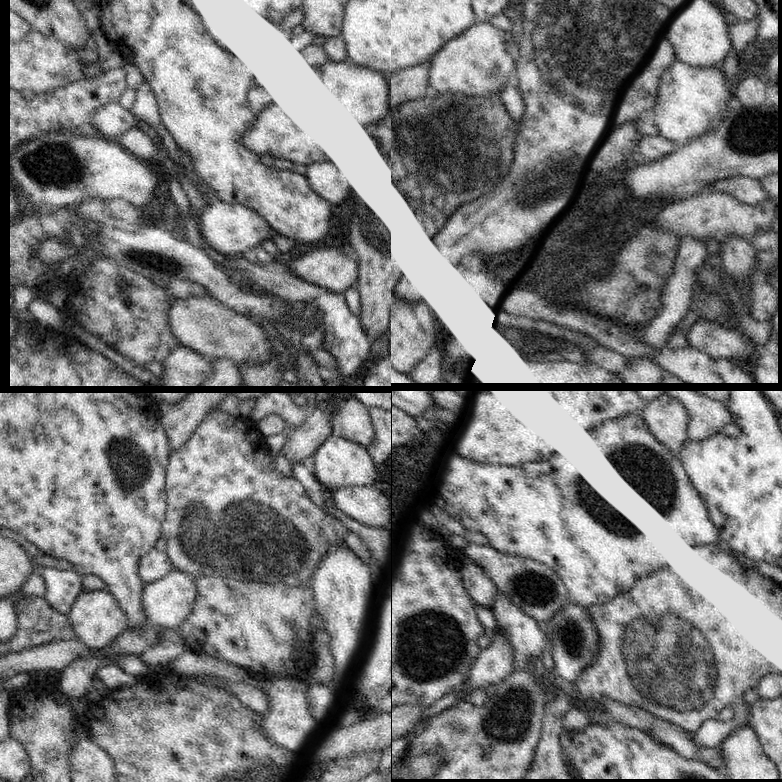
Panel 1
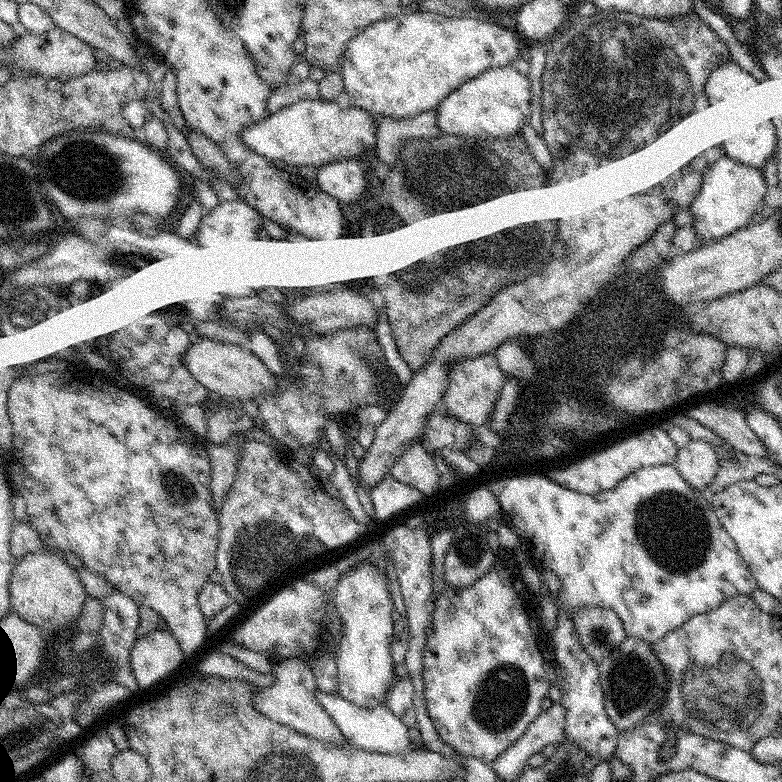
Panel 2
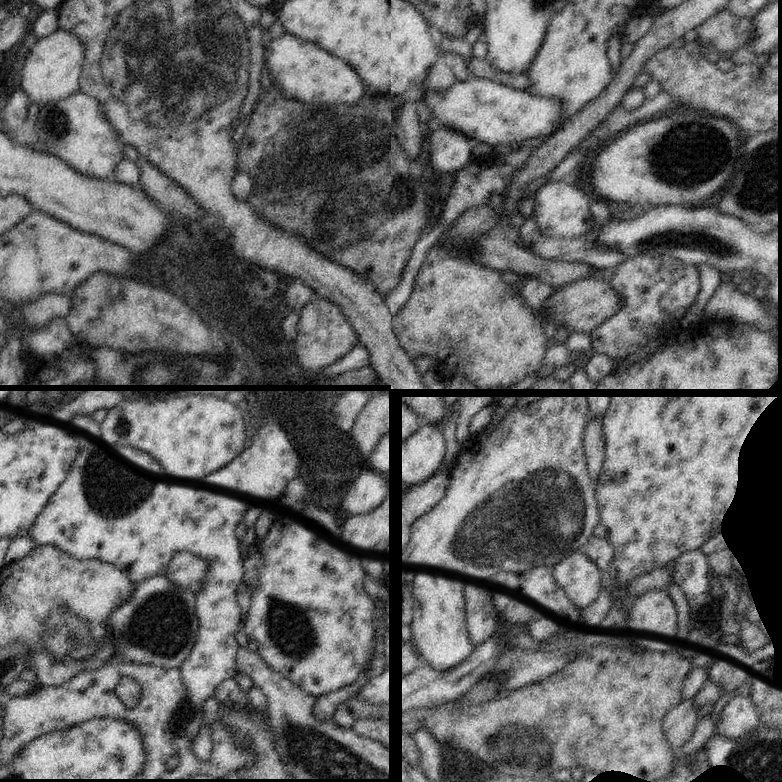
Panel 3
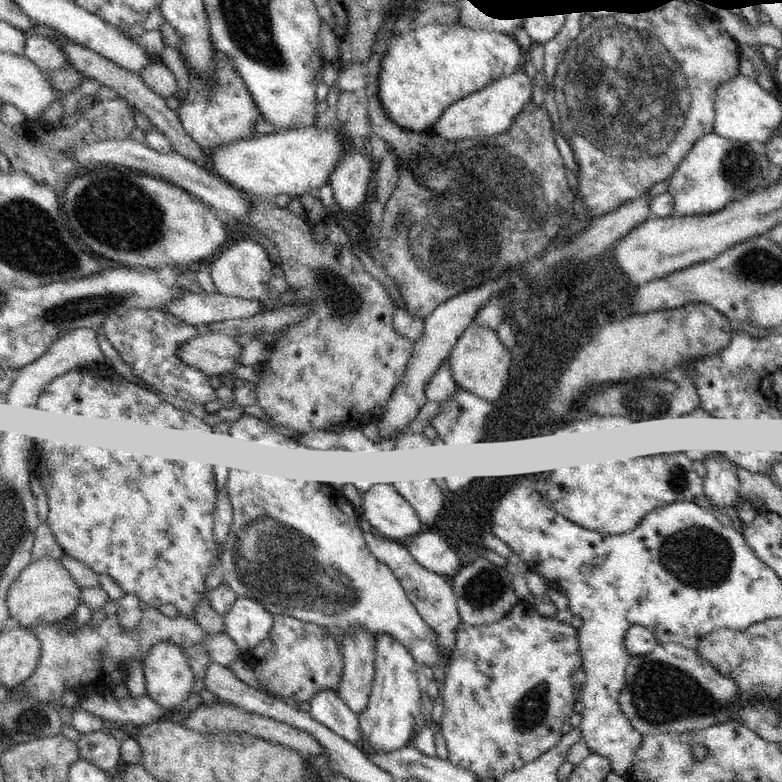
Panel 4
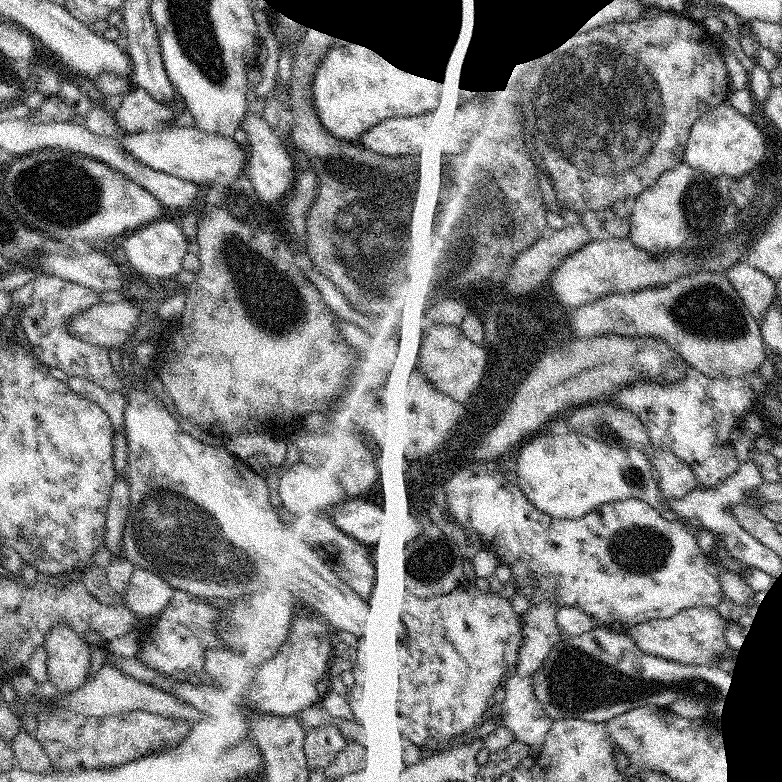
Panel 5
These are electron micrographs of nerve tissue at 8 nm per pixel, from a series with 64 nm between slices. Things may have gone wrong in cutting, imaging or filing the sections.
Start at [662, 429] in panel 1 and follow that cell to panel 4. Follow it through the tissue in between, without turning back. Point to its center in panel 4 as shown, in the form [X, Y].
[722, 487]

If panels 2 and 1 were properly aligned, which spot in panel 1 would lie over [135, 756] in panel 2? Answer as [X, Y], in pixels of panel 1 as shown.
[92, 745]

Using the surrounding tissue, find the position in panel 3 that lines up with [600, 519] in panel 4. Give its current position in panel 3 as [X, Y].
[199, 461]

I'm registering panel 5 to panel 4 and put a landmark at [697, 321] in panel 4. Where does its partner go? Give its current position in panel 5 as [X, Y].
[651, 356]

